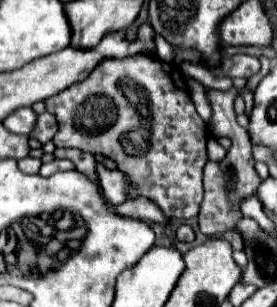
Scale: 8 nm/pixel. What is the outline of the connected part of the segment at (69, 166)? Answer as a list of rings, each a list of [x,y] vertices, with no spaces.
[[[52,160],[48,164],[42,164],[40,174],[42,176],[52,176],[52,174],[56,174],[60,170],[74,170],[74,164],[70,160]]]

